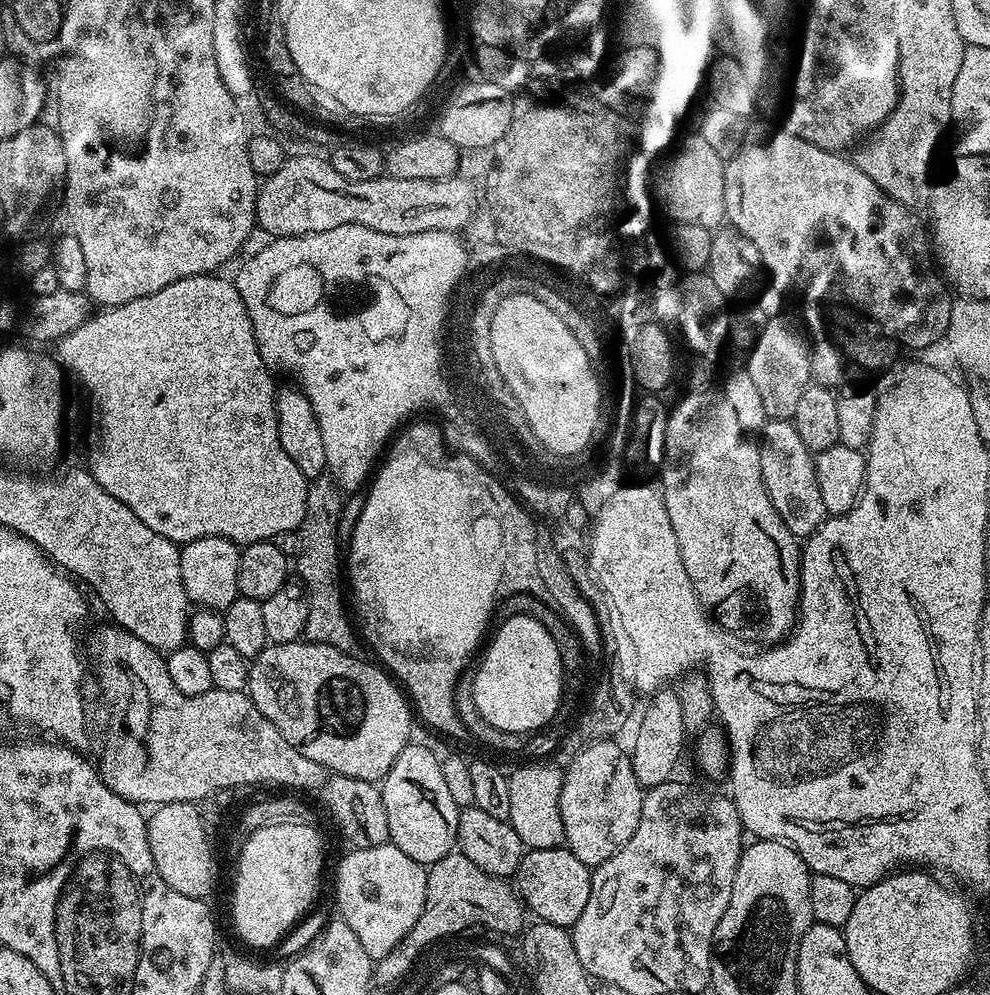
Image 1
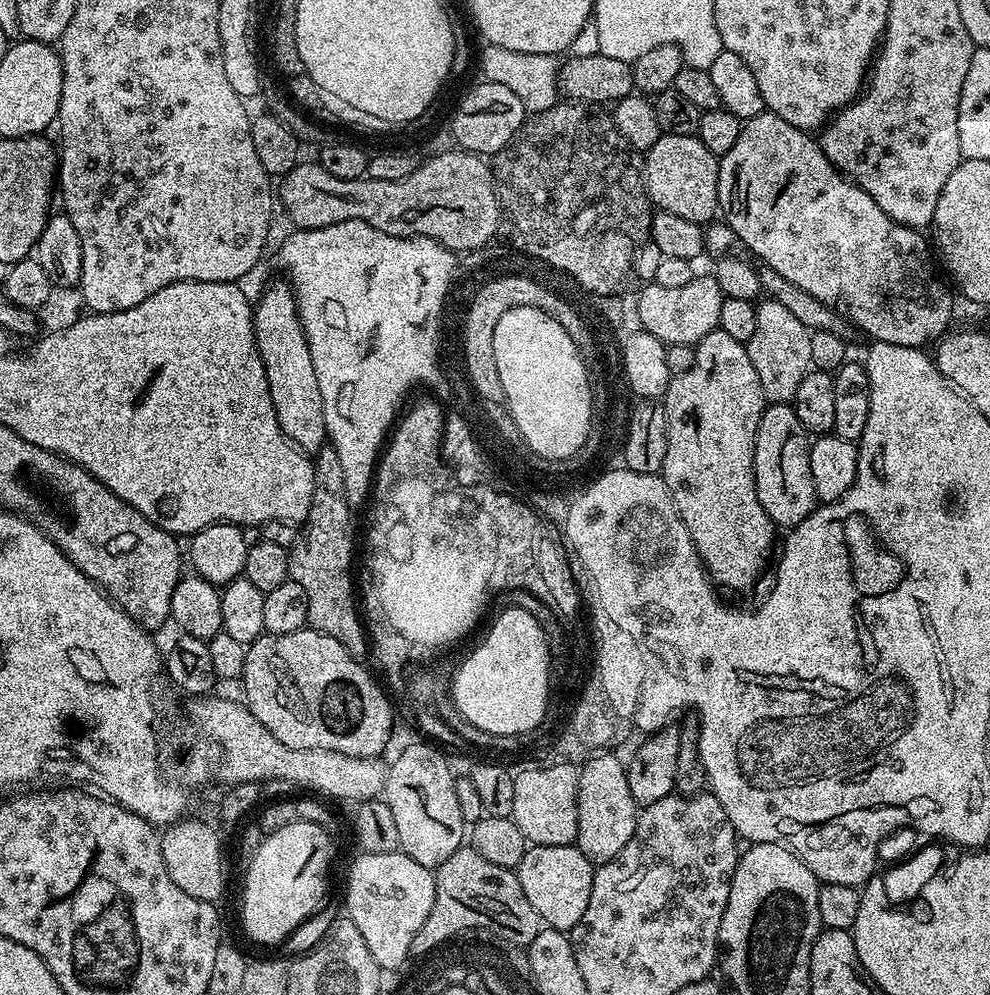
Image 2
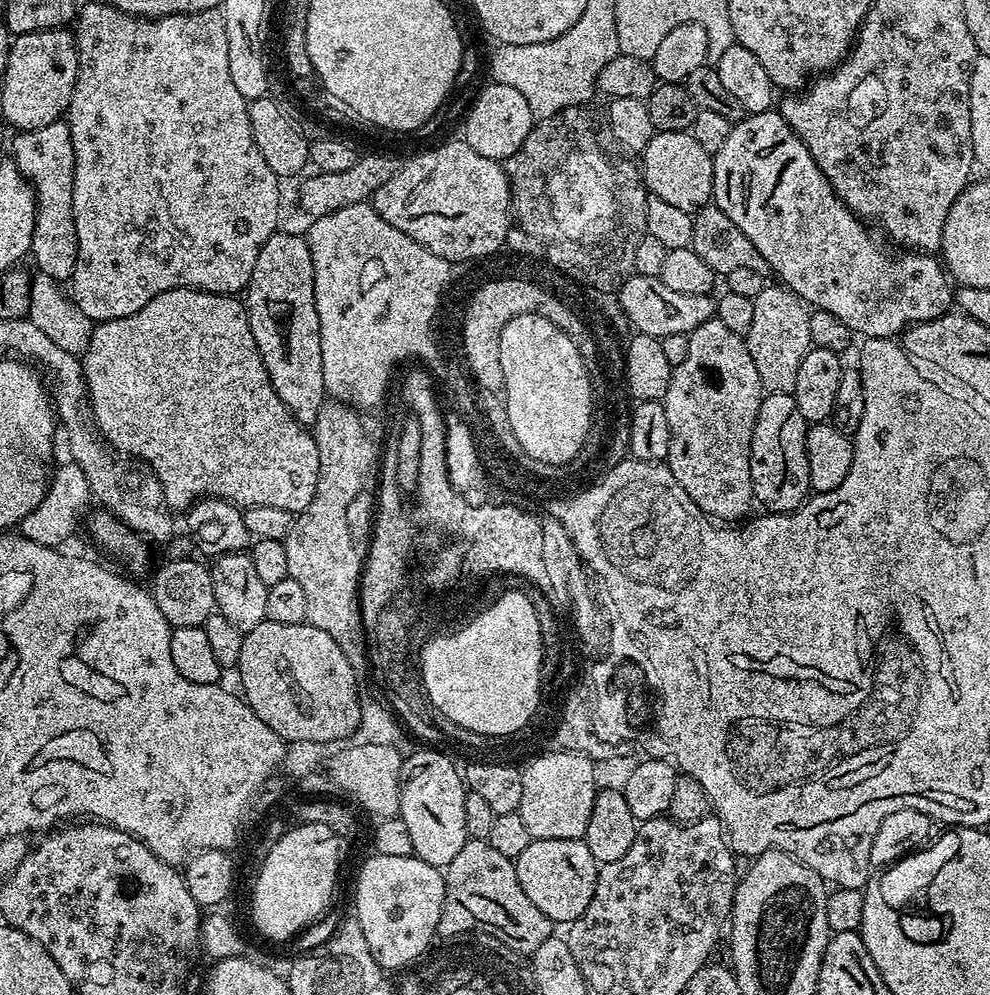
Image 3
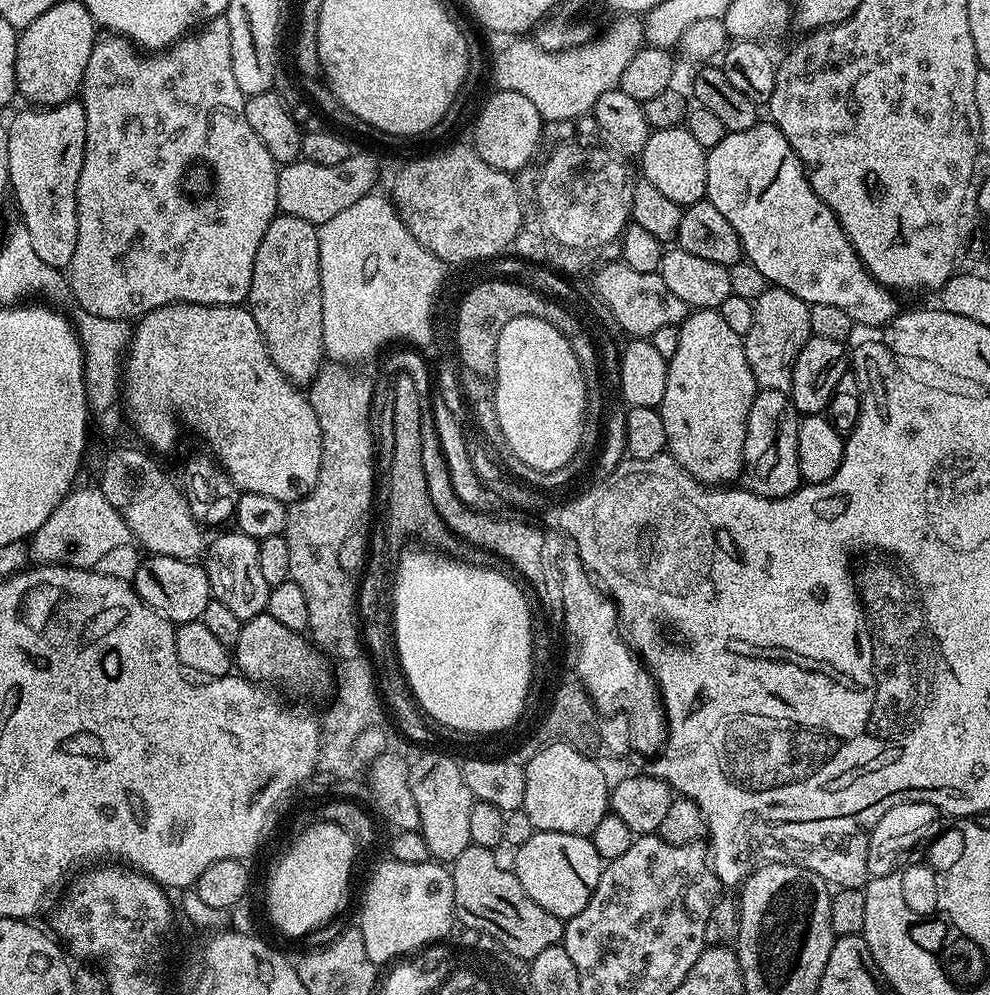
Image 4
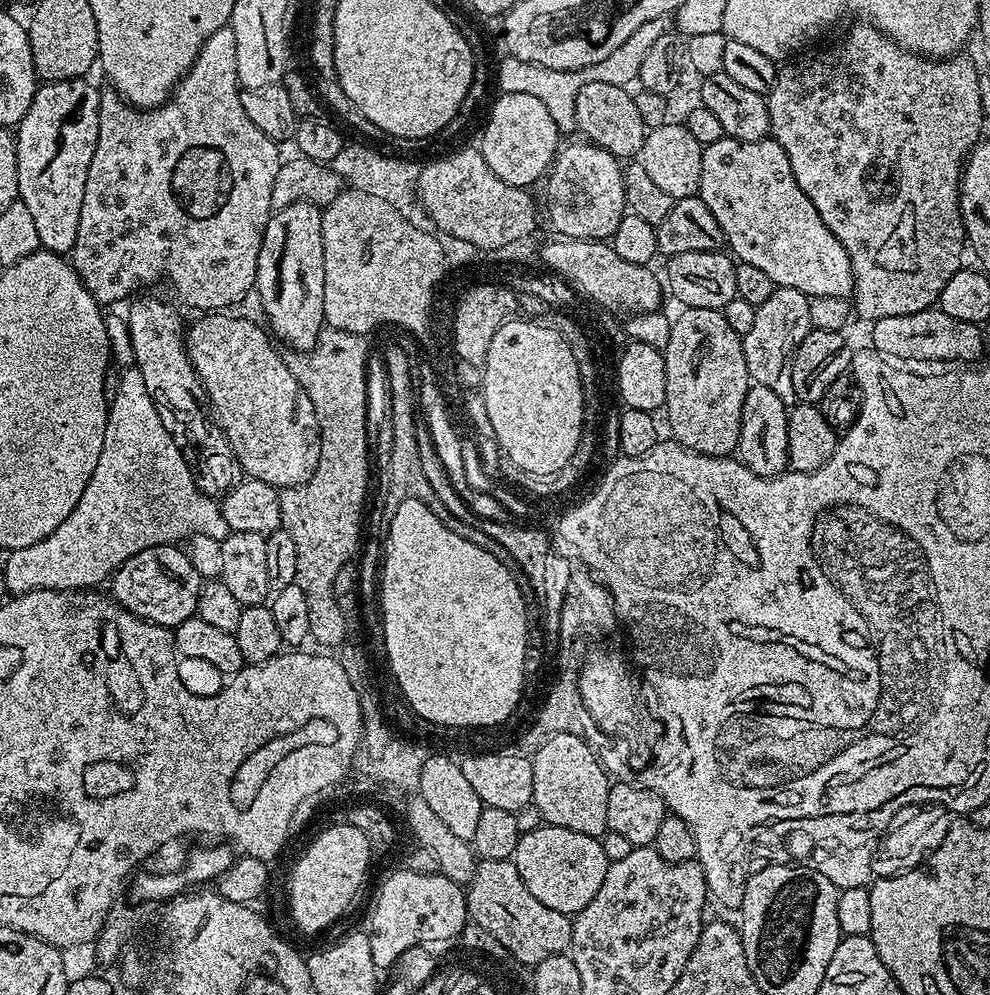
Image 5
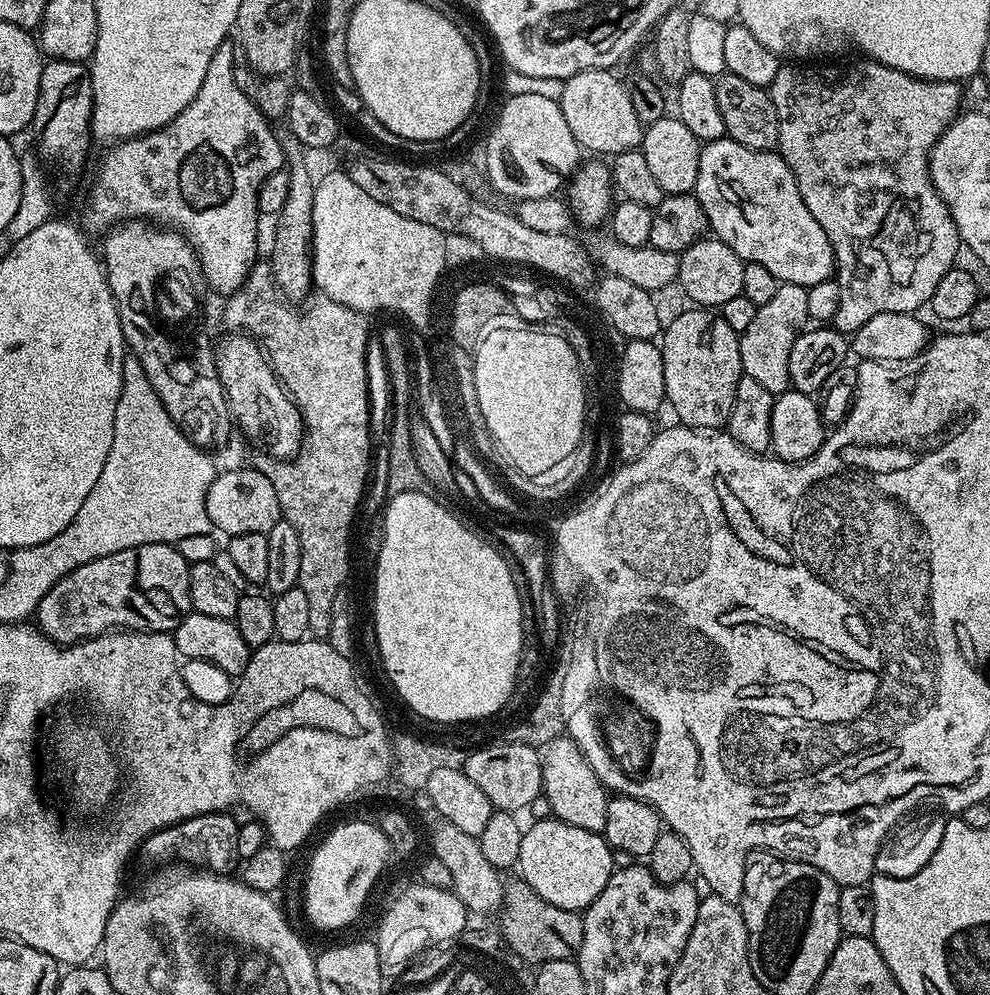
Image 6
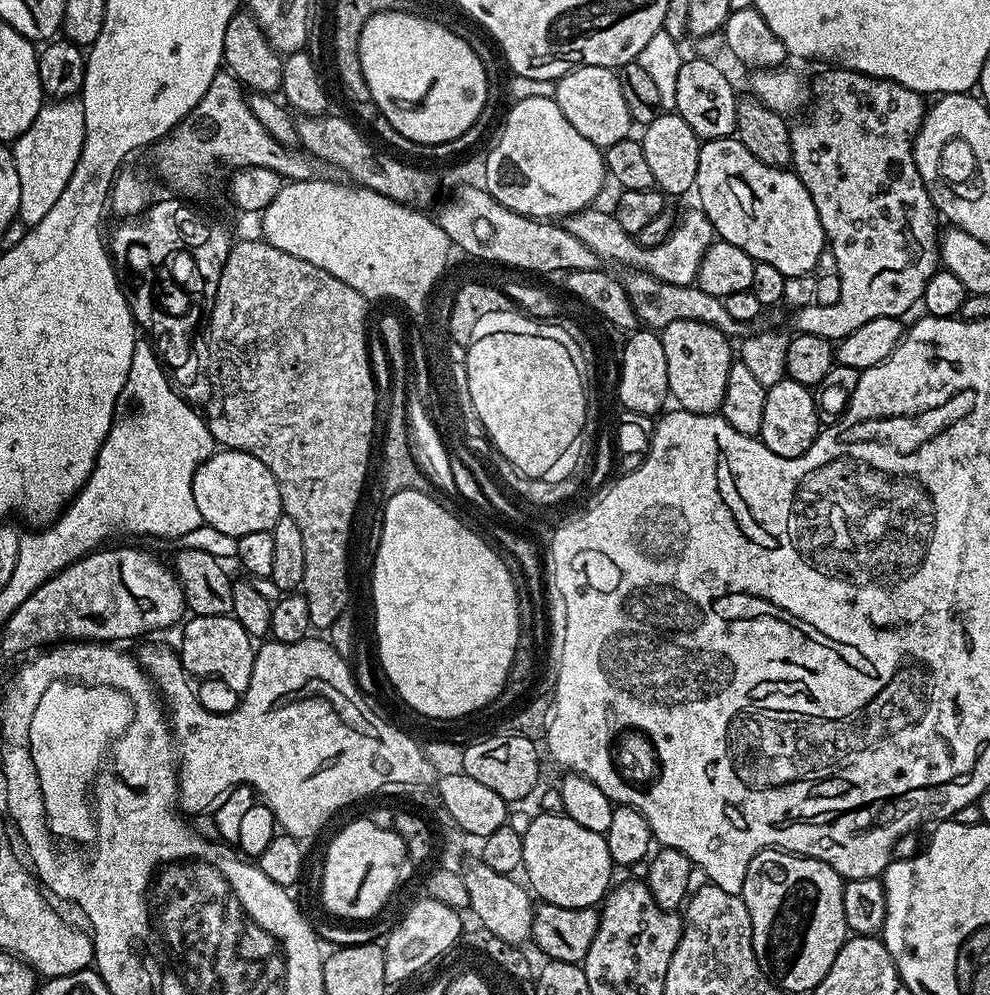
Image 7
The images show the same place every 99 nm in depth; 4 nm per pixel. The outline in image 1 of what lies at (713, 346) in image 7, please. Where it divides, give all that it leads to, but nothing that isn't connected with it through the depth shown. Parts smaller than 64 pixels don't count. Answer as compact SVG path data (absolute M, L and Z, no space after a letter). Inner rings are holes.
M746 370L732 372L721 384L701 387L692 390L689 396L684 396L675 405L671 405L666 426L666 450L664 451L664 463L659 469L658 481L662 489L666 514L670 514L670 526L674 530L674 538L678 538L678 550L682 550L682 566L686 566L686 574L692 580L696 591L696 597L709 613L711 619L725 633L733 637L741 636L744 640L753 640L756 646L771 646L779 644L791 633L796 626L796 618L800 607L800 553L801 541L782 522L778 510L774 510L774 502L770 502L770 494L766 494L766 486L762 482L762 454L760 453L759 439L764 431L766 417L762 410L762 398L758 395L758 389Z

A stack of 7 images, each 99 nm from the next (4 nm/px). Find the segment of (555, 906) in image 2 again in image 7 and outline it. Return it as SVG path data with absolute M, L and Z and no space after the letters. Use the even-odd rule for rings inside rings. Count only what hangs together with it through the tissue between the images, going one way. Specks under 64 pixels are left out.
M543 811L537 815L529 822L528 829L525 827L522 832L524 837L522 872L523 875L528 875L527 887L537 897L540 895L539 899L546 904L563 908L596 908L608 895L610 885L613 883L614 865L610 858L610 850L604 841L604 833L586 830L586 826L578 826L578 822L574 822L574 818L566 815L550 814Z

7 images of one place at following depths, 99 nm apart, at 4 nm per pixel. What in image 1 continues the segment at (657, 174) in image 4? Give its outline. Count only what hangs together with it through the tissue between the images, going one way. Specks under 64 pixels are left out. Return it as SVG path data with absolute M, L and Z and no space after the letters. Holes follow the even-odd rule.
M692 134L689 140L681 139L674 151L667 157L660 177L654 180L654 196L664 207L669 221L690 226L706 226L713 230L725 223L726 217L726 182L724 181L725 160L714 154L713 148ZM681 143L681 144L680 144ZM680 144L680 145L679 145ZM676 152L676 153L675 153ZM673 155L673 156L672 156ZM672 156L672 157L671 157Z

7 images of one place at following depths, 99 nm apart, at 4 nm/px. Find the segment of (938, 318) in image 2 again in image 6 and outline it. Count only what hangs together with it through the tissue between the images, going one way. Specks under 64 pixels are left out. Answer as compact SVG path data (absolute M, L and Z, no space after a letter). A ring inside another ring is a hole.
M727 138L707 141L700 149L698 182L694 195L706 214L711 235L726 242L726 246L730 246L730 250L734 250L734 254L738 254L741 260L766 266L766 270L770 270L776 280L807 289L818 286L818 282L833 279L836 259L830 238L826 238L826 230L822 230L822 226L814 222L814 214L806 210L802 194L798 194L798 182L790 166L786 166L786 162L780 157L779 151L750 150L750 146L742 146L742 142Z

